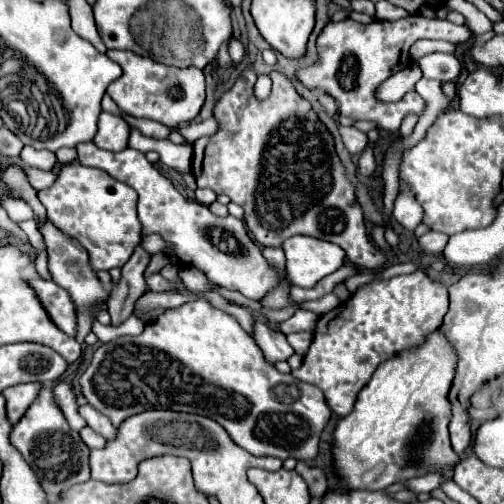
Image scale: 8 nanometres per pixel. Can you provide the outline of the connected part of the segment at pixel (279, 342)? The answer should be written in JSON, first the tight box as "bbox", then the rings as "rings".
{"bbox":[252,321,294,365],"rings":[[[254,321],[254,333],[252,333],[256,345],[260,347],[260,351],[264,353],[266,361],[276,365],[278,361],[286,361],[294,349],[288,345],[284,333],[280,333],[278,329],[274,331],[270,325],[262,323],[262,321]]]}

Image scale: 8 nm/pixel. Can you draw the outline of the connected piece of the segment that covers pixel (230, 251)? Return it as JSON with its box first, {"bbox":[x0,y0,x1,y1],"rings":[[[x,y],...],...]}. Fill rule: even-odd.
{"bbox":[76,143,286,301],"rings":[[[80,143],[76,151],[82,165],[102,169],[116,181],[130,185],[138,193],[138,219],[142,223],[142,233],[160,233],[164,239],[172,241],[180,261],[184,265],[198,267],[208,281],[240,291],[254,301],[262,301],[264,295],[286,281],[286,277],[264,259],[260,247],[250,239],[244,221],[230,215],[220,219],[212,215],[206,205],[184,199],[178,189],[144,157],[144,153],[130,147],[120,153],[108,153],[94,143]]]}

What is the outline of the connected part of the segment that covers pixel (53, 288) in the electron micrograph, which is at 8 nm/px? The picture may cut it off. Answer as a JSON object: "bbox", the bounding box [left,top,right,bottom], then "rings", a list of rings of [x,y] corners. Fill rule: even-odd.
{"bbox":[28,279,76,337],"rings":[[[28,279],[28,285],[36,289],[36,297],[40,297],[40,303],[48,309],[48,317],[52,317],[54,325],[72,337],[76,333],[76,309],[68,291],[44,279]]]}

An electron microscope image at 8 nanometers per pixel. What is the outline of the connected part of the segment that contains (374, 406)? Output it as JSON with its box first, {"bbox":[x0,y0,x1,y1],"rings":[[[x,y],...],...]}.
{"bbox":[334,331,458,491],"rings":[[[434,331],[426,343],[420,347],[420,349],[414,349],[412,353],[400,353],[396,355],[394,359],[382,363],[376,373],[372,375],[370,383],[360,391],[358,395],[358,403],[354,407],[354,411],[350,415],[346,415],[344,419],[338,421],[336,425],[336,431],[334,431],[334,463],[336,463],[336,471],[338,475],[342,477],[342,481],[346,483],[346,487],[350,489],[364,489],[368,487],[370,491],[376,491],[376,489],[386,489],[388,485],[396,483],[396,481],[406,481],[406,479],[412,479],[412,477],[420,477],[420,475],[426,475],[426,473],[432,473],[432,471],[446,471],[446,469],[452,469],[456,463],[458,463],[458,455],[454,453],[454,449],[450,447],[450,437],[448,437],[448,423],[450,423],[450,401],[448,401],[448,391],[450,391],[450,385],[452,385],[452,379],[454,379],[454,367],[456,367],[456,353],[452,353],[452,347],[448,345],[448,341],[444,339],[444,335],[440,331]]]}

